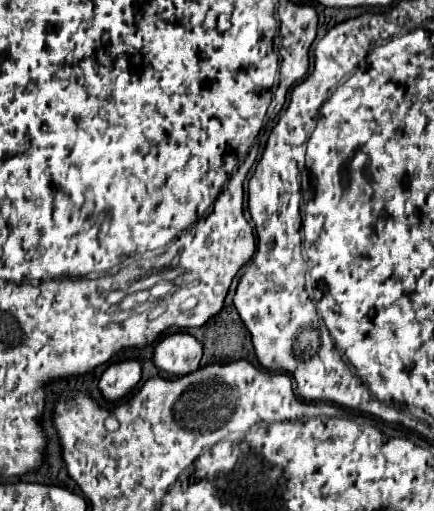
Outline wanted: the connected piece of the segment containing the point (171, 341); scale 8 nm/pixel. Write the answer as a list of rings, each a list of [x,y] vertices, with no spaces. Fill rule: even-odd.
[[[174,332],[164,336],[152,354],[152,362],[174,376],[184,376],[200,366],[202,344],[188,332]]]

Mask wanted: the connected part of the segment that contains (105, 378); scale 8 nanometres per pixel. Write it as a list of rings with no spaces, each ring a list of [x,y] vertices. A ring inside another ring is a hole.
[[[140,358],[118,360],[104,370],[98,388],[106,400],[120,400],[140,382],[140,372],[142,372]]]

